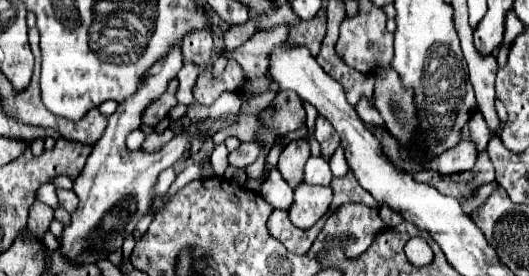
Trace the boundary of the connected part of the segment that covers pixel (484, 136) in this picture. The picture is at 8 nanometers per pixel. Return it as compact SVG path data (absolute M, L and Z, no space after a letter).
M473 115L471 117L471 121L469 121L469 135L471 135L471 141L477 147L477 153L483 153L485 147L487 147L487 141L491 139L491 133L487 131L483 115Z

